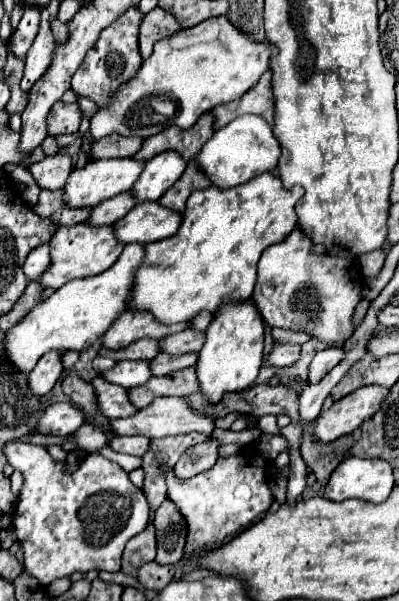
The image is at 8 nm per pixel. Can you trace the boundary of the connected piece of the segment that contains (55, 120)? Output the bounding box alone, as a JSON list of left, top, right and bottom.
[48,101,80,137]

